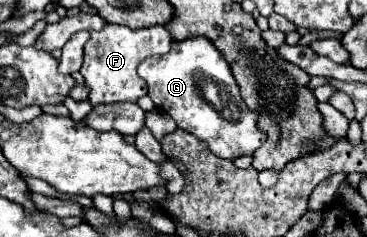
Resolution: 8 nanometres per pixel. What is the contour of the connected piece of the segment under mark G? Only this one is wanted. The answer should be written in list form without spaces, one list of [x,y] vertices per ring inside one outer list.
[[[207,38],[171,42],[171,50],[165,56],[146,58],[137,72],[149,84],[149,96],[155,106],[163,108],[181,130],[205,142],[215,156],[235,160],[253,154],[263,144],[265,134],[255,126],[257,112],[249,112],[241,102],[227,62]]]

